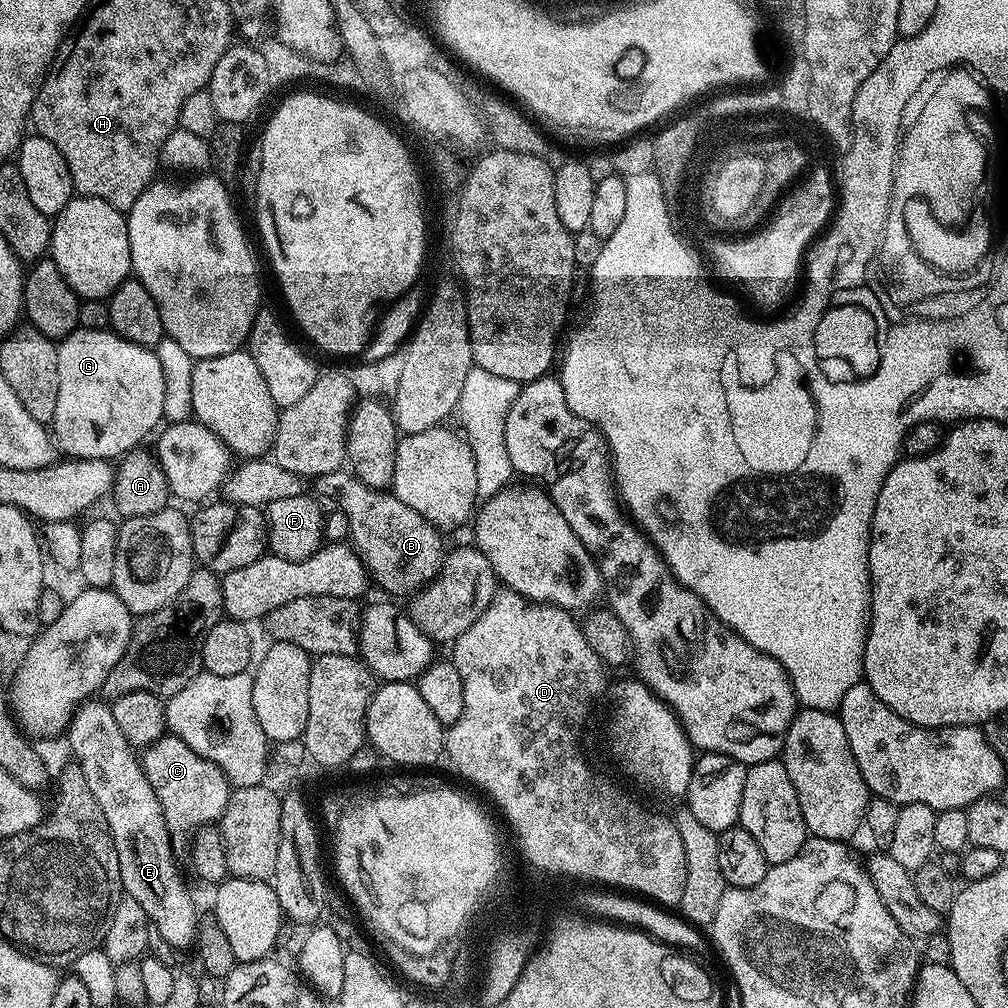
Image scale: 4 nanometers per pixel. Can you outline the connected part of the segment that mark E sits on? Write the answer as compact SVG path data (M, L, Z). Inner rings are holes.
M92 698L80 705L72 715L66 729L68 744L72 747L75 763L82 766L86 774L86 782L90 782L90 791L98 798L98 806L102 806L102 814L106 814L106 822L110 826L110 834L114 838L114 850L118 850L118 866L122 870L122 886L126 895L134 898L148 916L148 923L158 928L166 942L175 950L191 949L196 943L196 925L198 911L180 872L176 869L176 856L172 853L174 837L166 826L166 818L162 806L158 802L158 794L154 794L154 786L144 773L141 757L130 747L127 738L118 730L118 722L114 722L114 714L107 703L99 704L99 699Z

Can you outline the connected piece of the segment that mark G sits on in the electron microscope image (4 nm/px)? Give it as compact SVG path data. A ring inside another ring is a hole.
M81 327L59 341L56 349L58 406L50 432L65 457L112 462L141 447L143 440L161 427L164 383L153 349L138 346L111 330Z

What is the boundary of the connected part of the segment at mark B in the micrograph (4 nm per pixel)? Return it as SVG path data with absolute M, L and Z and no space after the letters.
M348 470L317 476L314 484L317 493L336 492L341 510L348 515L350 543L368 569L375 587L377 584L396 596L407 597L439 572L446 555L446 547L440 541L441 533L391 491L366 486Z

